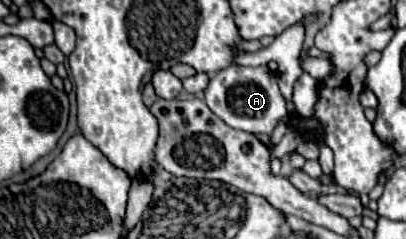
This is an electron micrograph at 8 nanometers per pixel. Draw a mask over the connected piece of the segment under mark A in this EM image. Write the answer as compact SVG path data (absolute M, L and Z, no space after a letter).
M233 64L219 70L205 90L205 102L211 112L217 114L225 124L253 134L271 134L273 128L289 116L285 98L281 96L277 86L277 78L267 66L245 68Z

